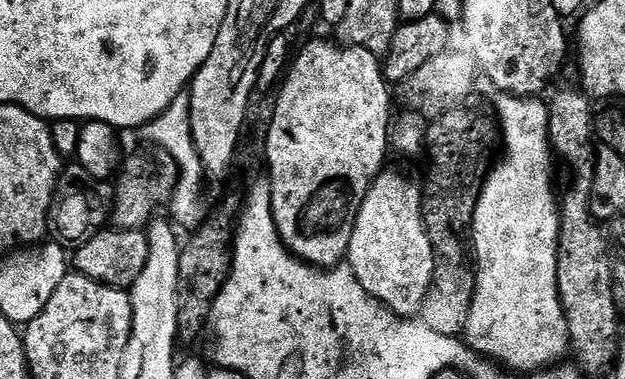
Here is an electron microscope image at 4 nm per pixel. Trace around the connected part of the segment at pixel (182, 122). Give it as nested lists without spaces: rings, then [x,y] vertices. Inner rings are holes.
[[[182,94],[171,102],[171,106],[163,114],[159,114],[149,124],[145,125],[143,135],[150,141],[150,145],[167,150],[171,158],[175,158],[177,163],[177,189],[173,191],[171,199],[168,201],[168,215],[172,223],[177,226],[186,224],[190,230],[196,229],[198,225],[206,219],[207,208],[201,205],[201,176],[203,177],[203,167],[201,153],[197,151],[193,141],[193,131],[191,130],[191,118],[189,117],[189,98]]]

